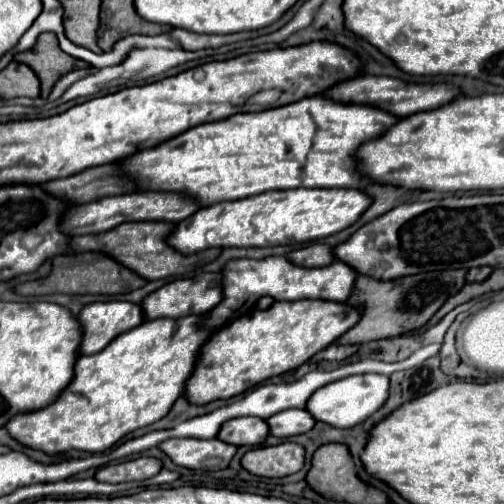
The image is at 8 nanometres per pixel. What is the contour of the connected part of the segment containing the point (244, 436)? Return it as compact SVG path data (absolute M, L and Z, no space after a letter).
M254 416L228 420L224 422L218 434L222 442L228 442L234 446L258 446L258 444L264 444L266 436L268 436L266 420L254 418Z

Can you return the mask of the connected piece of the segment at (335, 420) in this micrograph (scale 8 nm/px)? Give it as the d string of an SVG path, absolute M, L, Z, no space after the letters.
M356 374L322 386L308 398L306 408L316 422L324 422L334 428L352 428L364 422L372 412L376 412L388 398L388 376L382 374Z

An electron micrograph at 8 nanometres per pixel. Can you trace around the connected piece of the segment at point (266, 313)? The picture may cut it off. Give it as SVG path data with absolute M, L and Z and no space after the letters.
M308 298L302 302L274 302L268 310L256 310L254 314L236 318L228 326L216 330L202 348L192 380L186 384L186 398L192 404L226 400L272 376L296 370L346 334L360 320L360 314L362 308L358 306Z

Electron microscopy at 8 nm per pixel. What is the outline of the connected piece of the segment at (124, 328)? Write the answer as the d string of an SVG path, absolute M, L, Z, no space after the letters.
M94 302L80 312L78 320L84 328L80 352L96 354L104 350L116 336L140 326L144 322L144 312L142 306L134 302Z

